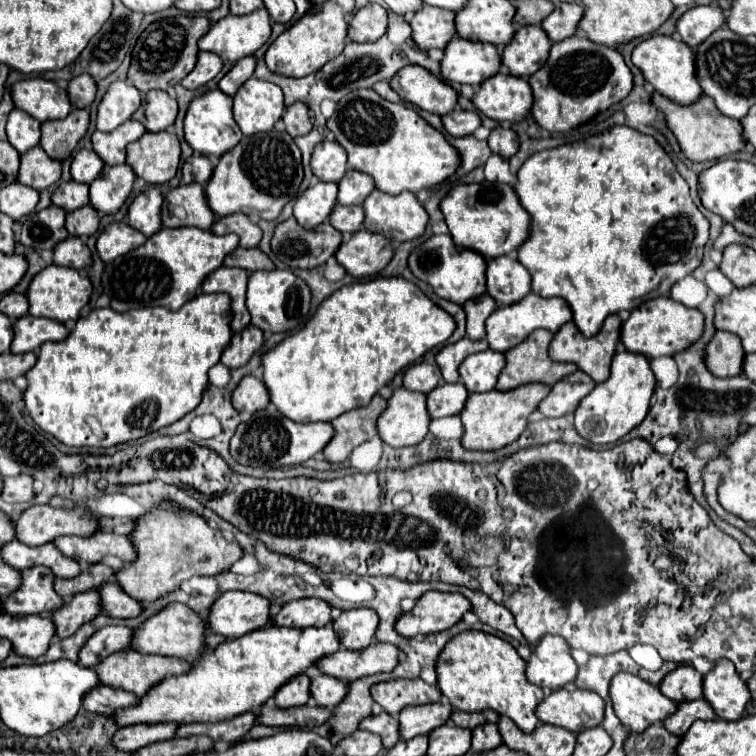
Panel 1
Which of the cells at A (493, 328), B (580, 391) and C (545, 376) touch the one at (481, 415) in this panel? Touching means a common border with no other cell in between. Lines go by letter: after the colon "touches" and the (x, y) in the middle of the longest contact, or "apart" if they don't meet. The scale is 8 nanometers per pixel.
A: apart
B: touches (543, 398)
C: touches (522, 385)

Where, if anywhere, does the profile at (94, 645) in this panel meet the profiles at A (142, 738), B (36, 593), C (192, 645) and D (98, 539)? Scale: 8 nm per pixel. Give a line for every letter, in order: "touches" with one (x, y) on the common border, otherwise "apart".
A: apart
B: apart
C: touches (132, 638)
D: apart

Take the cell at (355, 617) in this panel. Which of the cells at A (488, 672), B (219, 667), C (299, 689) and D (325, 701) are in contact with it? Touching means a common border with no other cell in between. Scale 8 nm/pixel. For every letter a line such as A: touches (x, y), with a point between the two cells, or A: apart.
A: apart
B: touches (336, 634)
C: apart
D: apart

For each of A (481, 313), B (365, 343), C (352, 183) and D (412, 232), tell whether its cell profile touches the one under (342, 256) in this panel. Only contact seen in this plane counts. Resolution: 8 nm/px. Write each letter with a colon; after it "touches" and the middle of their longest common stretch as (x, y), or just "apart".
A: apart
B: touches (370, 277)
C: apart
D: touches (380, 234)

